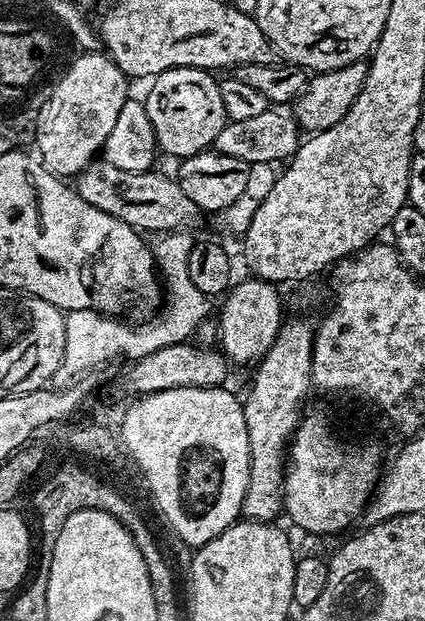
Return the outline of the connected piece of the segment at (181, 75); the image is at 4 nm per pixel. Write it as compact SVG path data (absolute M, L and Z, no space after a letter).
M180 66L156 75L151 85L143 101L147 116L151 116L151 128L155 128L158 147L176 160L210 149L227 121L220 81L210 71Z

